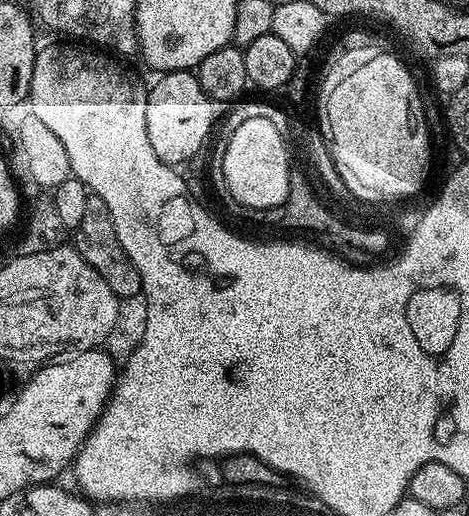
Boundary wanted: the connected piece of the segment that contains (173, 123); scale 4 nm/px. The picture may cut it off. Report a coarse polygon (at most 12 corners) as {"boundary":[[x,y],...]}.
{"boundary":[[191,71],[147,93],[145,129],[163,163],[203,147],[216,104]]}

